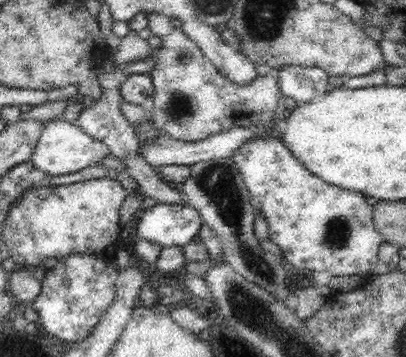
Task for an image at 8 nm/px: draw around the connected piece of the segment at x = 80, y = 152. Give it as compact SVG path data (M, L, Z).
M57 118L43 126L41 136L29 161L37 170L51 176L59 176L79 172L88 166L96 166L107 155L111 155L110 148L104 142L85 134L79 125L69 124L63 118Z

